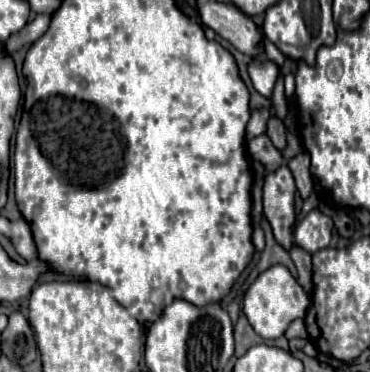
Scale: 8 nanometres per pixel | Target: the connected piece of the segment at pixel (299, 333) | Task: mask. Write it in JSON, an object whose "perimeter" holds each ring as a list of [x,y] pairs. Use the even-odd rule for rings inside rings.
{"perimeter":[[[295,319],[295,321],[289,325],[289,329],[285,331],[285,337],[287,337],[287,339],[293,339],[293,337],[305,337],[305,339],[307,339],[307,331],[305,331],[303,319]]]}

